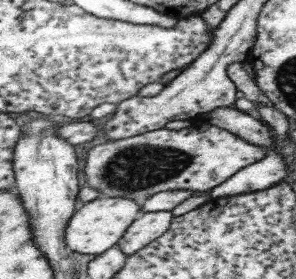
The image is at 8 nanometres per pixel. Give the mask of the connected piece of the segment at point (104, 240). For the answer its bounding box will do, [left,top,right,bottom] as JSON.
[65,197,141,255]

